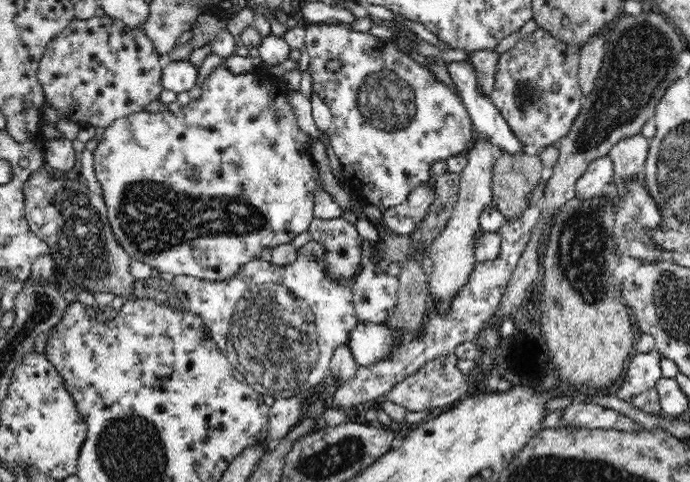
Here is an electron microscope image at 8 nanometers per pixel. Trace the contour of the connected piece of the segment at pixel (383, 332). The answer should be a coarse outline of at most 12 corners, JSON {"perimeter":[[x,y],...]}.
{"perimeter":[[357,322],[348,345],[358,366],[381,361],[407,339],[388,322]]}

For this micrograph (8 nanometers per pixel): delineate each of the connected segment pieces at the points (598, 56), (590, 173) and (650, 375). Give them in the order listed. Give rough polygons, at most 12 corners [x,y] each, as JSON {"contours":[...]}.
{"contours":[[[605,35],[581,46],[578,80],[583,98],[594,90],[605,56]],[[609,155],[590,161],[575,182],[575,198],[603,194],[615,172]],[[658,350],[635,354],[614,395],[626,401],[655,388],[662,376]]]}

